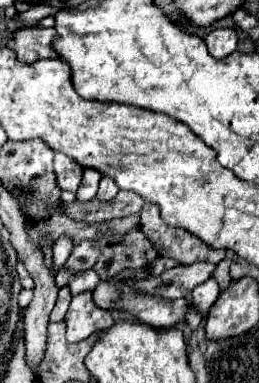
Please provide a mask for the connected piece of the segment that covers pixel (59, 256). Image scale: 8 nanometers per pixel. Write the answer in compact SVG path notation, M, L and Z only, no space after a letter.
M67 234L59 236L57 244L53 246L53 264L65 264L71 250L73 250L73 240Z

